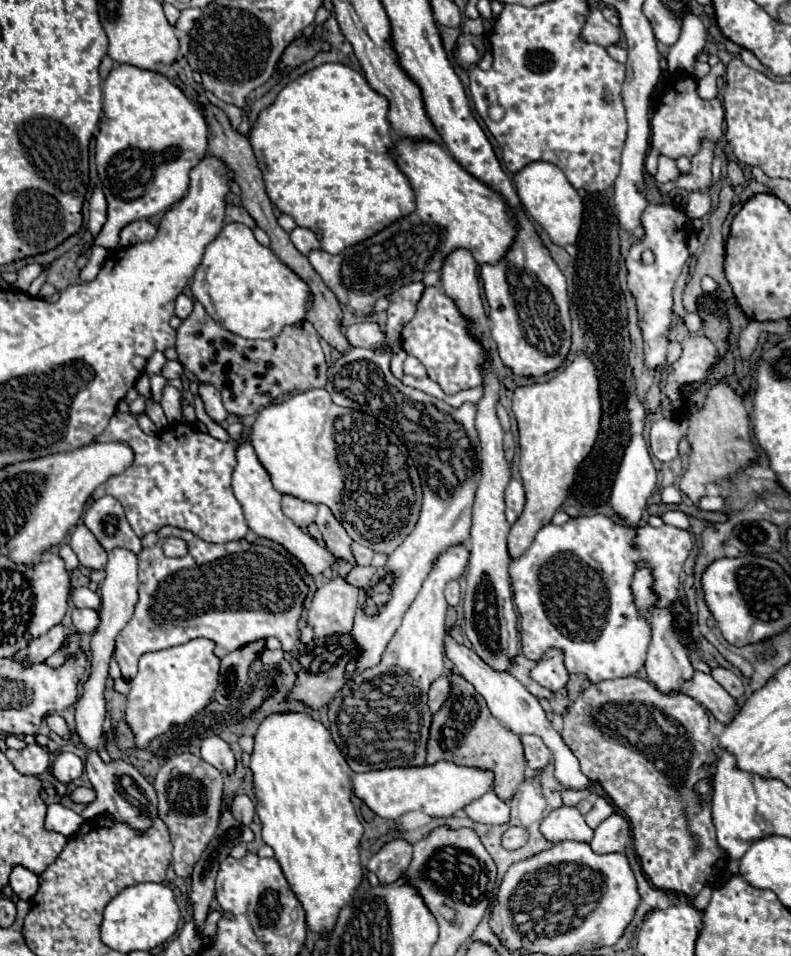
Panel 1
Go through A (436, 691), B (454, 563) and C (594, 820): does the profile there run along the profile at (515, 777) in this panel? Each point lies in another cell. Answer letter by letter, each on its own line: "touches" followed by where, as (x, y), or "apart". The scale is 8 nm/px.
A: touches (448, 693)
B: touches (427, 738)
C: apart

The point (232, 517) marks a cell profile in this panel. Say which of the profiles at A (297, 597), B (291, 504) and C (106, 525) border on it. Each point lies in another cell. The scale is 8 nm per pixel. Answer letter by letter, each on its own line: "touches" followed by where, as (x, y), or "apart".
A: touches (198, 535)
B: apart
C: touches (123, 510)

